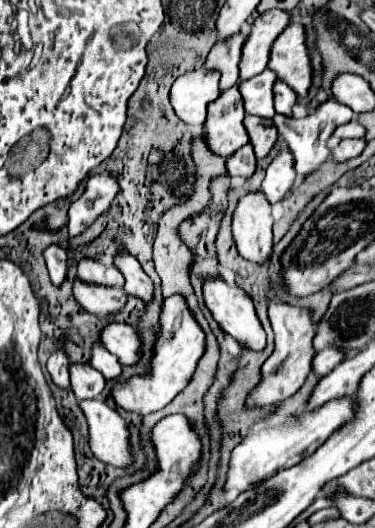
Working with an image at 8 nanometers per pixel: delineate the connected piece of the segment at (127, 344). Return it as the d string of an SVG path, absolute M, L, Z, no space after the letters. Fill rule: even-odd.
M111 321L101 329L103 345L117 355L121 365L133 365L139 359L139 339L131 325Z

